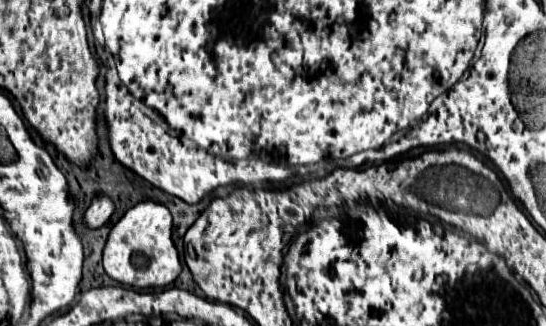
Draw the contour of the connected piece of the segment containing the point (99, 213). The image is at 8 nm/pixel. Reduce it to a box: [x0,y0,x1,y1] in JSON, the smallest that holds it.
[83,196,113,228]

